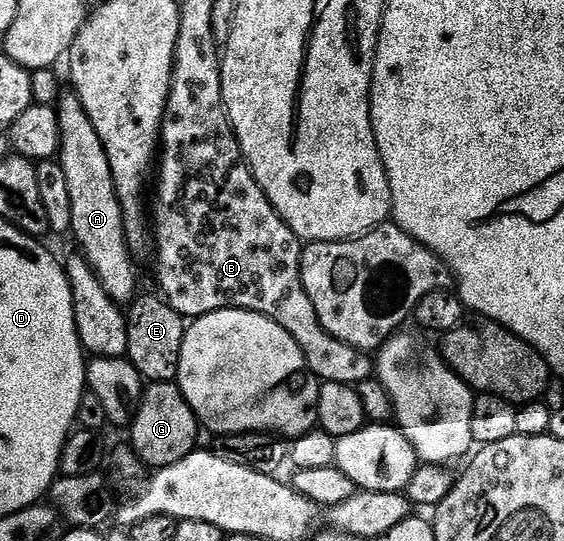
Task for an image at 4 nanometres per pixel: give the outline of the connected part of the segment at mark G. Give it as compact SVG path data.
M152 382L144 389L140 409L130 425L130 447L149 469L165 468L186 458L197 447L196 435L202 432L194 410L172 382Z

